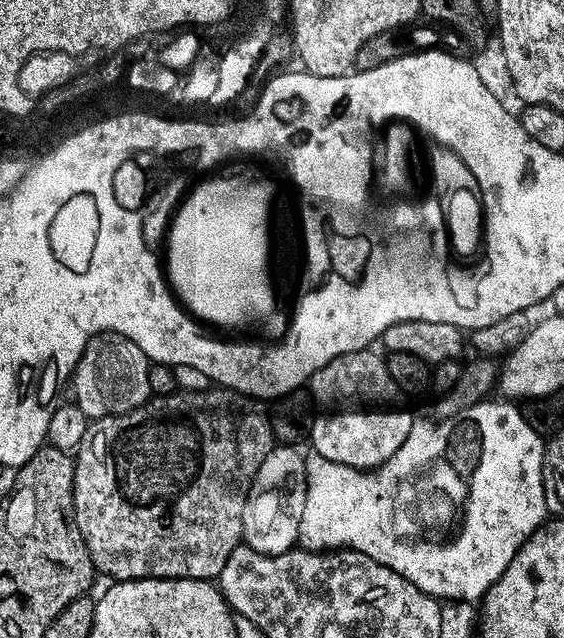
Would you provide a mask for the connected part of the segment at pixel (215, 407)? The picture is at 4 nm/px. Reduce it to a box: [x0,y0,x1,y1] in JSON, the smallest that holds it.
[74,387,276,581]

